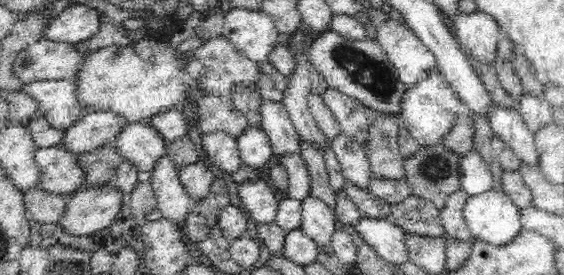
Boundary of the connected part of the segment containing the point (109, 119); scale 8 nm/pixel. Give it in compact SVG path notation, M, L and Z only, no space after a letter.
M111 111L89 113L64 130L59 146L75 154L113 146L126 123L120 115Z

